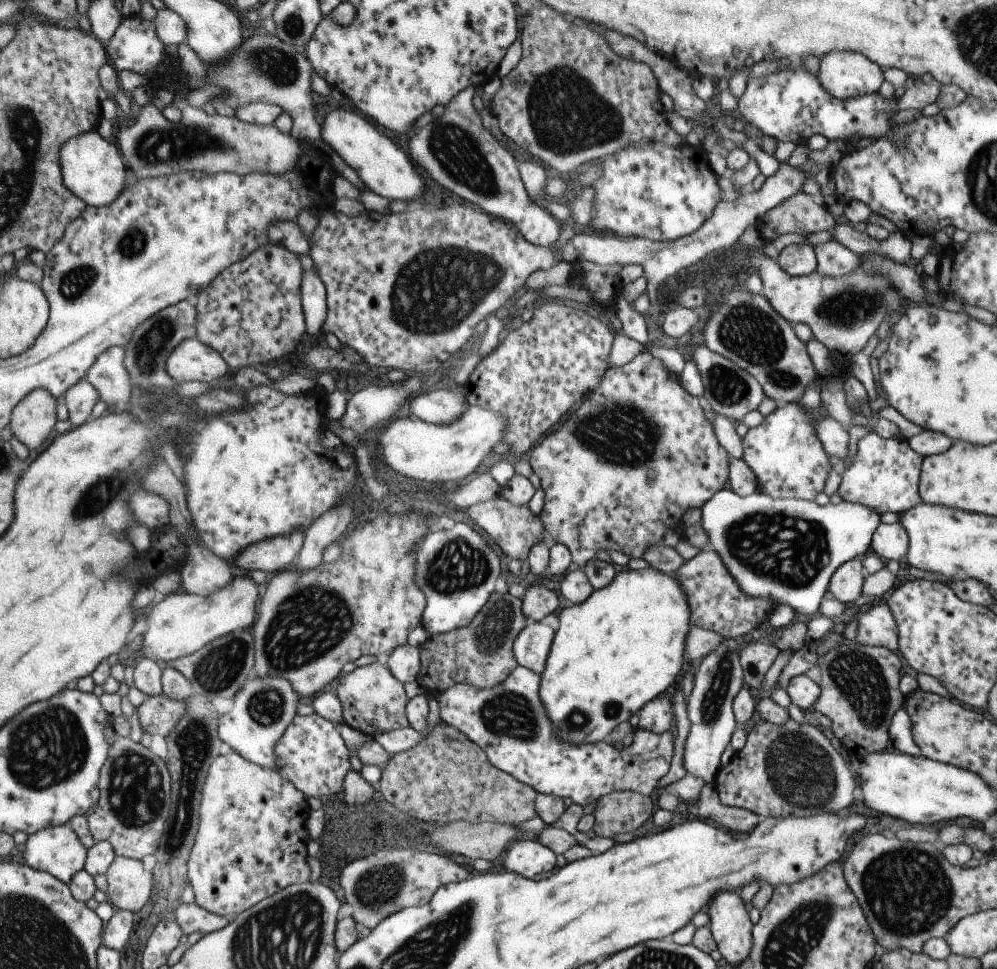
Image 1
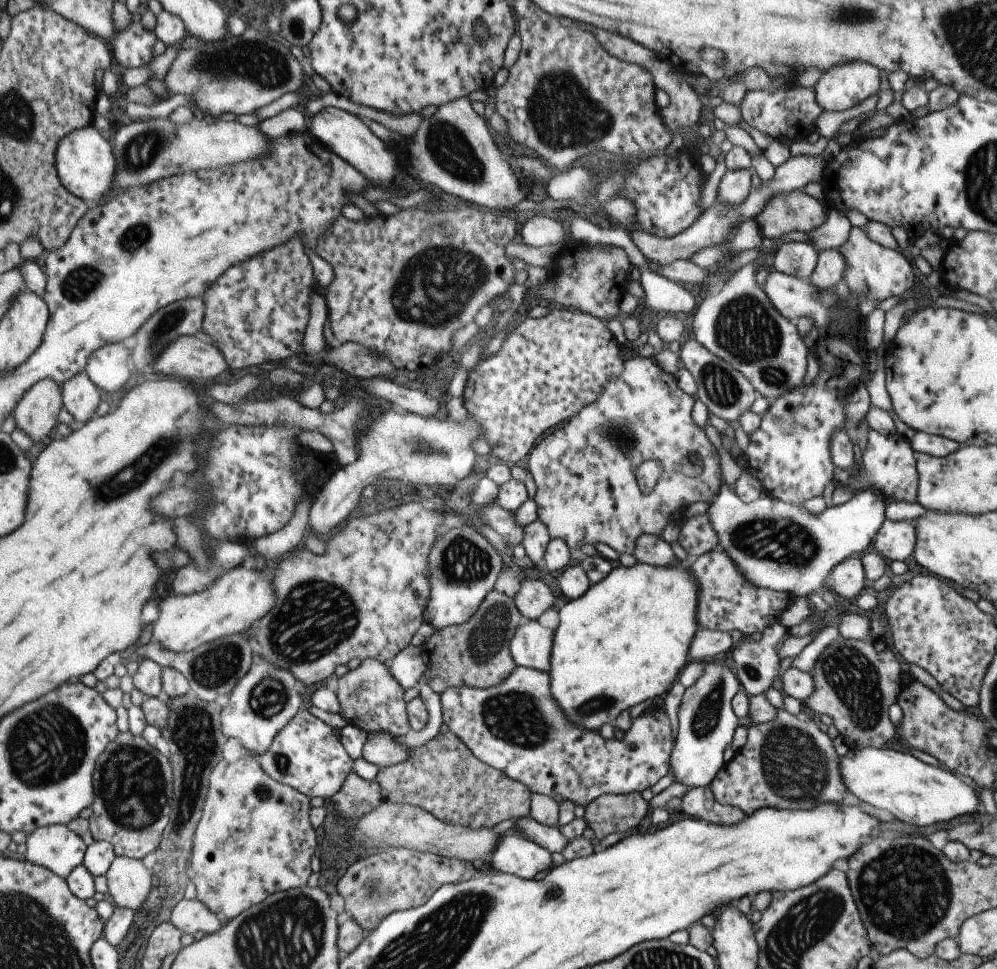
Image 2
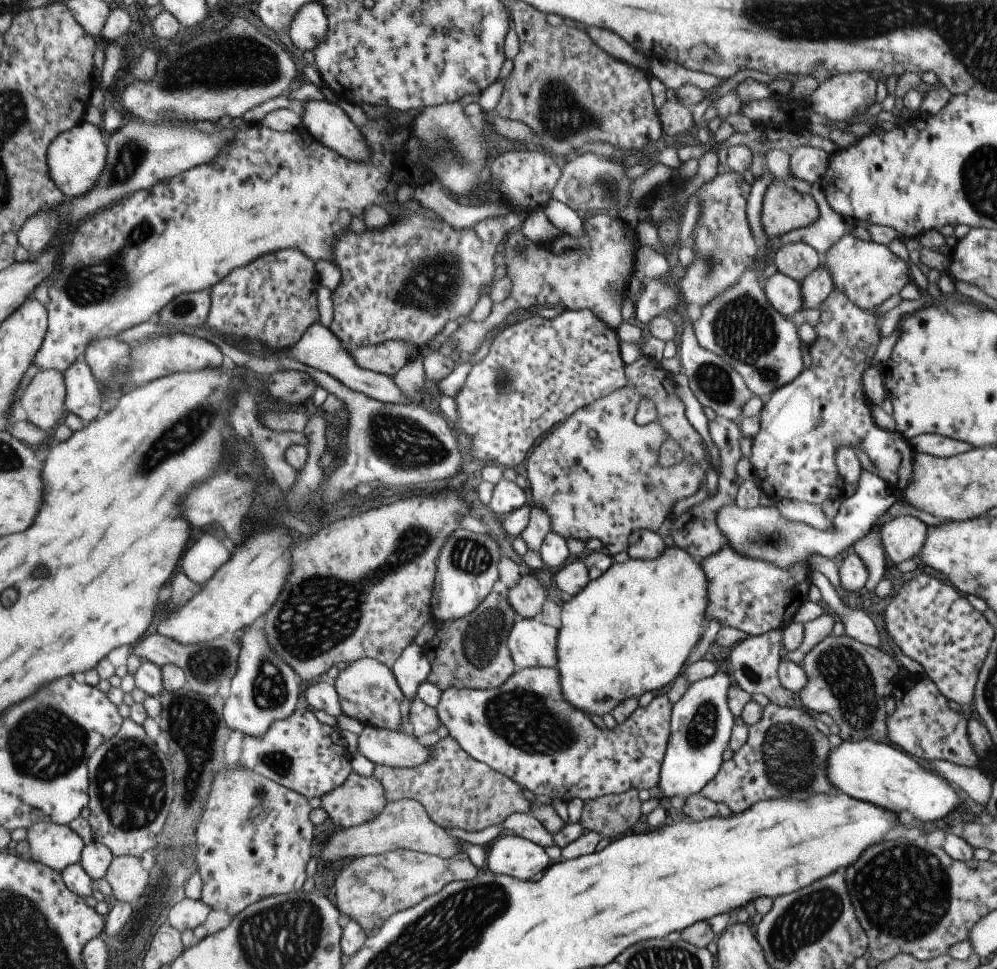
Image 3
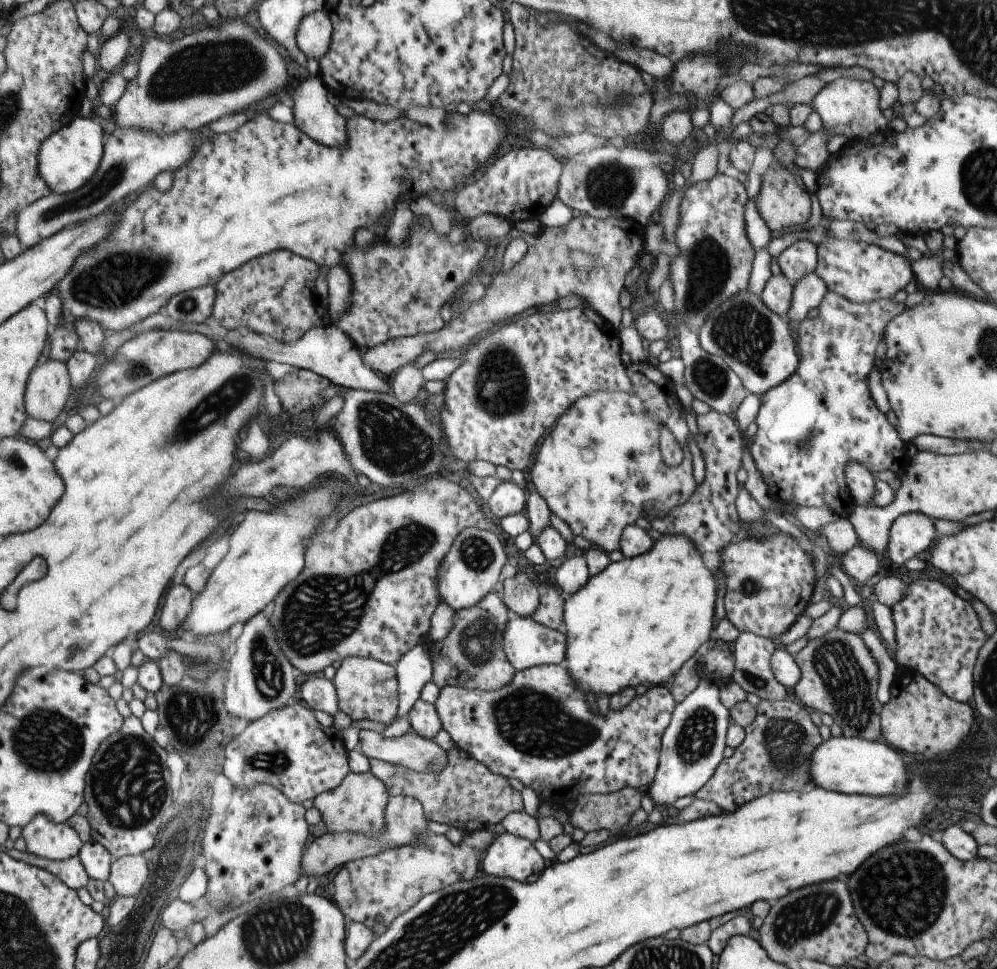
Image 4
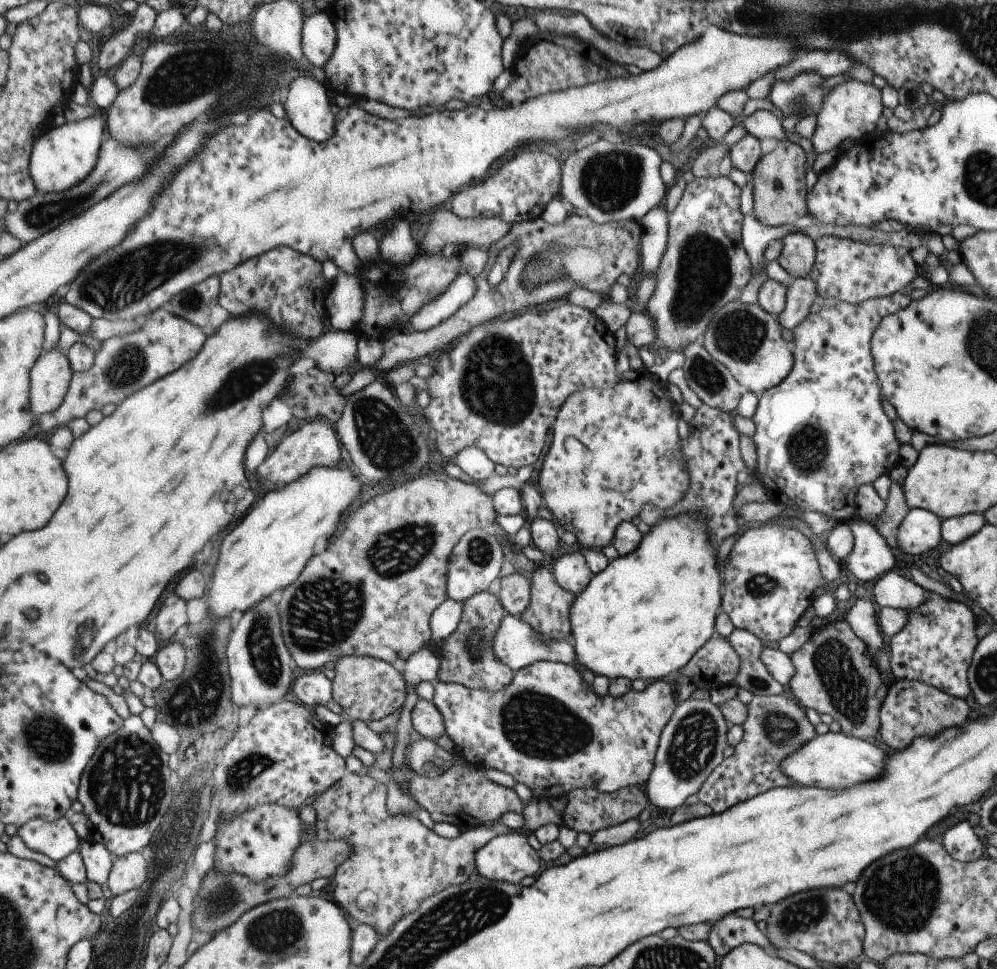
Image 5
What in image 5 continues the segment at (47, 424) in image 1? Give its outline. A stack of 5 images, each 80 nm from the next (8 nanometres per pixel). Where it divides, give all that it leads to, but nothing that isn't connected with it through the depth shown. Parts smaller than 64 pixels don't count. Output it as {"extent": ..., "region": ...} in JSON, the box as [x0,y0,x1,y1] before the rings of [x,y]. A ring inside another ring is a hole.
{"extent":[30,346,73,416],"region":[[[57,346],[43,352],[30,376],[30,401],[35,416],[57,411],[70,391],[73,378],[68,353]]]}

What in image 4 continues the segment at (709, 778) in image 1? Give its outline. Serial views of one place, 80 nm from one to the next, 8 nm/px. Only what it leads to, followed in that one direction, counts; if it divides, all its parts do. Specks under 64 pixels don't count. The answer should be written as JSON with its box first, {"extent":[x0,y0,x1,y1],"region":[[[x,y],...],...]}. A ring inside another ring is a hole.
{"extent":[644,679,729,806],"region":[[[701,679],[683,701],[675,703],[669,724],[661,735],[658,763],[655,774],[644,790],[655,804],[669,806],[681,796],[691,796],[711,778],[715,767],[721,762],[723,748],[726,746],[726,732],[729,726],[728,710],[719,702],[718,688],[708,679]]]}

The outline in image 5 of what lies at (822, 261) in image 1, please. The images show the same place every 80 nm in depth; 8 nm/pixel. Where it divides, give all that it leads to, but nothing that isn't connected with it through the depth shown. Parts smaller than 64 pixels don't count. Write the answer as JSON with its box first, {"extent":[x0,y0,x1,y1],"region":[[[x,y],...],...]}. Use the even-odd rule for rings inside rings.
{"extent":[777,277,815,330],"region":[[[794,277],[786,287],[784,307],[777,316],[778,324],[789,330],[795,328],[809,314],[815,296],[815,285],[809,277]]]}

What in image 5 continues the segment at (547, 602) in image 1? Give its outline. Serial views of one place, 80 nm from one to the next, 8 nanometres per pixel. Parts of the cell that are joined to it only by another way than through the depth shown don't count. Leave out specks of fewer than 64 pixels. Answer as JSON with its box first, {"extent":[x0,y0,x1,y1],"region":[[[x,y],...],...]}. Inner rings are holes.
{"extent":[498,573,530,617],"region":[[[518,573],[500,578],[498,601],[505,612],[514,617],[526,607],[530,597],[530,582]]]}

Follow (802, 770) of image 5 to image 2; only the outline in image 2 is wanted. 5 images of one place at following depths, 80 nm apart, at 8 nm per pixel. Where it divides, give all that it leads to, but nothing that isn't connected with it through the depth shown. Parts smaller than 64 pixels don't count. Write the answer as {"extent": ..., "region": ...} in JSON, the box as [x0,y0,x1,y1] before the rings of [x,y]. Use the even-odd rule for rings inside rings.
{"extent":[838,746,981,826],"region":[[[894,746],[885,747],[861,747],[858,749],[849,748],[844,756],[838,758],[838,770],[843,786],[847,791],[856,796],[861,804],[869,804],[873,808],[881,808],[891,812],[895,818],[901,822],[917,824],[917,826],[931,826],[945,822],[949,818],[967,814],[967,812],[980,812],[981,806],[975,794],[975,784],[969,778],[961,778],[961,788],[959,788],[959,778],[939,770],[935,766],[927,765],[915,759],[911,753]]]}

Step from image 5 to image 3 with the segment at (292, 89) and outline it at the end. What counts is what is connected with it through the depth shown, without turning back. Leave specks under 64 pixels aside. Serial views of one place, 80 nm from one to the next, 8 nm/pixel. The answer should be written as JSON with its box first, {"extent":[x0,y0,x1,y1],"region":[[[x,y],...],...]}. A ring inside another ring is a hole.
{"extent":[300,99,369,160],"region":[[[325,99],[301,104],[300,126],[312,139],[347,160],[367,160],[369,150],[363,144],[362,134],[341,108]]]}

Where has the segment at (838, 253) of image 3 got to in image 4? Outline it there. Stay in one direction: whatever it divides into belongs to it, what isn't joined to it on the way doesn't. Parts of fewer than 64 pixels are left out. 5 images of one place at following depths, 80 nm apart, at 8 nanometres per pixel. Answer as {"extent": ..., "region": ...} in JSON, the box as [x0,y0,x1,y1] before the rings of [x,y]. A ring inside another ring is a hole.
{"extent":[814,235,914,303],"region":[[[825,235],[816,244],[814,273],[825,283],[826,290],[830,293],[838,294],[852,303],[866,303],[893,297],[898,290],[905,288],[911,278],[914,278],[910,263],[907,257],[877,245]]]}

